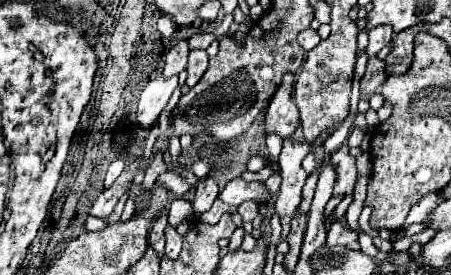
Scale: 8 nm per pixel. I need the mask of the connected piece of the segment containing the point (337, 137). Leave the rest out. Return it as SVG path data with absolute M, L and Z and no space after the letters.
M350 116L350 118L347 118L344 121L344 124L342 124L342 126L340 126L340 128L334 132L324 143L326 155L325 158L329 158L329 155L332 154L332 152L335 152L346 143L351 127L352 116Z

